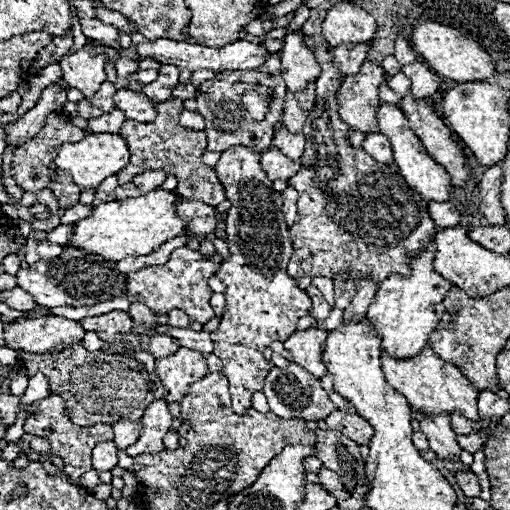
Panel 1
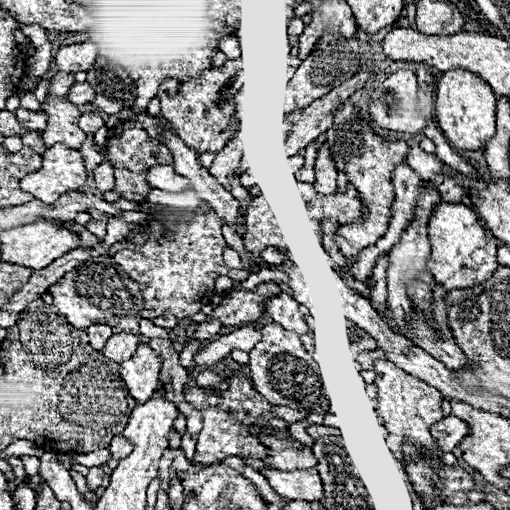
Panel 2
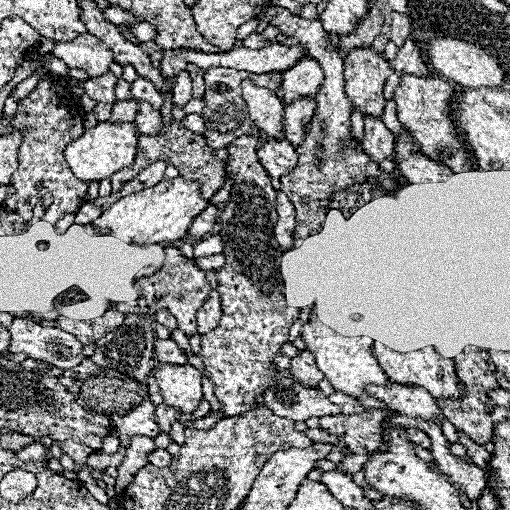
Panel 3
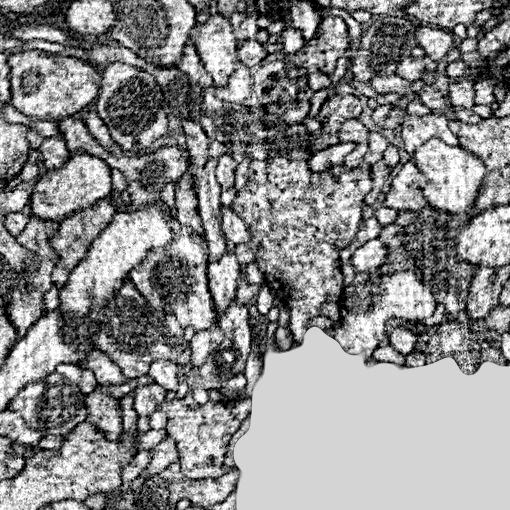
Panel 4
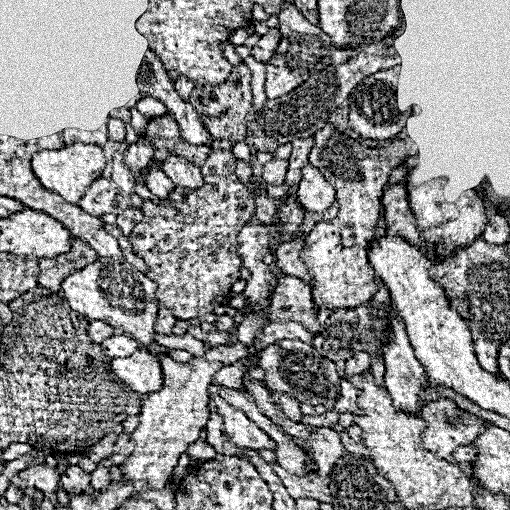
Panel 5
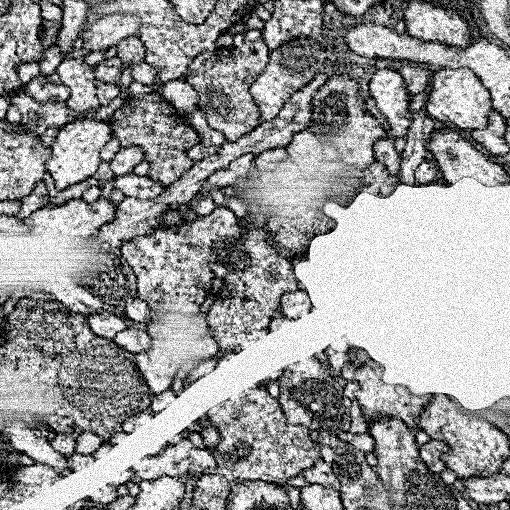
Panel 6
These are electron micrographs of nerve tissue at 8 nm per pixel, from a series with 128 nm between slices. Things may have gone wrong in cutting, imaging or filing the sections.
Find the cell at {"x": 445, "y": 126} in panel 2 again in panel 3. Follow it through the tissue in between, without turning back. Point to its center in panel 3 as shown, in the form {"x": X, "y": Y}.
{"x": 497, "y": 124}

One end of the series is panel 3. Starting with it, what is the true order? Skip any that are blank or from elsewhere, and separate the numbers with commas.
3, 1, 6, 2, 5, 4

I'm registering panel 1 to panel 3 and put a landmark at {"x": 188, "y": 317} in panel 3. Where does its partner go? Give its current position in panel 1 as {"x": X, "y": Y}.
{"x": 195, "y": 312}

